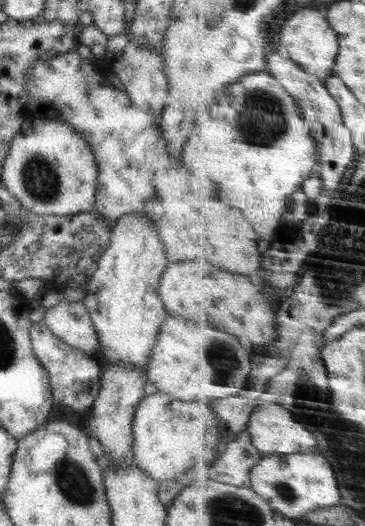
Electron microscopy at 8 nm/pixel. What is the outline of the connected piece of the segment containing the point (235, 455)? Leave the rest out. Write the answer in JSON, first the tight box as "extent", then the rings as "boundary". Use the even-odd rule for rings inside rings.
{"extent":[210,430,265,487],"boundary":[[[248,430],[237,436],[237,441],[228,444],[228,450],[210,469],[210,478],[245,487],[252,485],[253,468],[265,458],[254,444],[252,433]]]}

